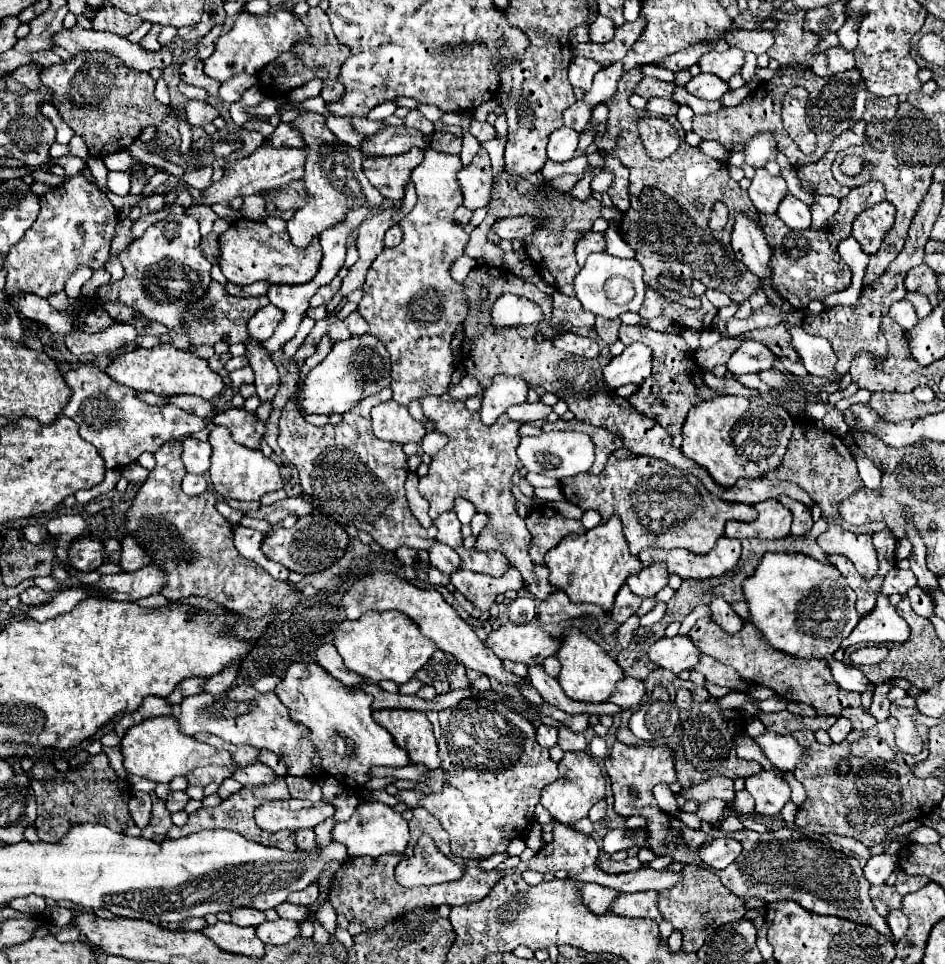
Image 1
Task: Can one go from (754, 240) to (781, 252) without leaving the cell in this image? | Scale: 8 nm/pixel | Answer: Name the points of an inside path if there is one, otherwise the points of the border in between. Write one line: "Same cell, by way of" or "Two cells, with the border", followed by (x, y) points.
Two cells, with the border (758, 223), (766, 236), (769, 248), (772, 250), (772, 256), (769, 260), (772, 287), (775, 287), (780, 297), (790, 303), (795, 310)

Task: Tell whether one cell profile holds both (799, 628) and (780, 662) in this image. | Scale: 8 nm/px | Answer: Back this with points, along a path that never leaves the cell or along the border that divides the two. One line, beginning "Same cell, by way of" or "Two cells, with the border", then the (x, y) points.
Two cells, with the border (745, 624), (754, 626), (760, 632), (760, 637), (763, 638), (764, 643), (778, 651), (783, 651), (798, 659), (827, 661), (834, 679)

